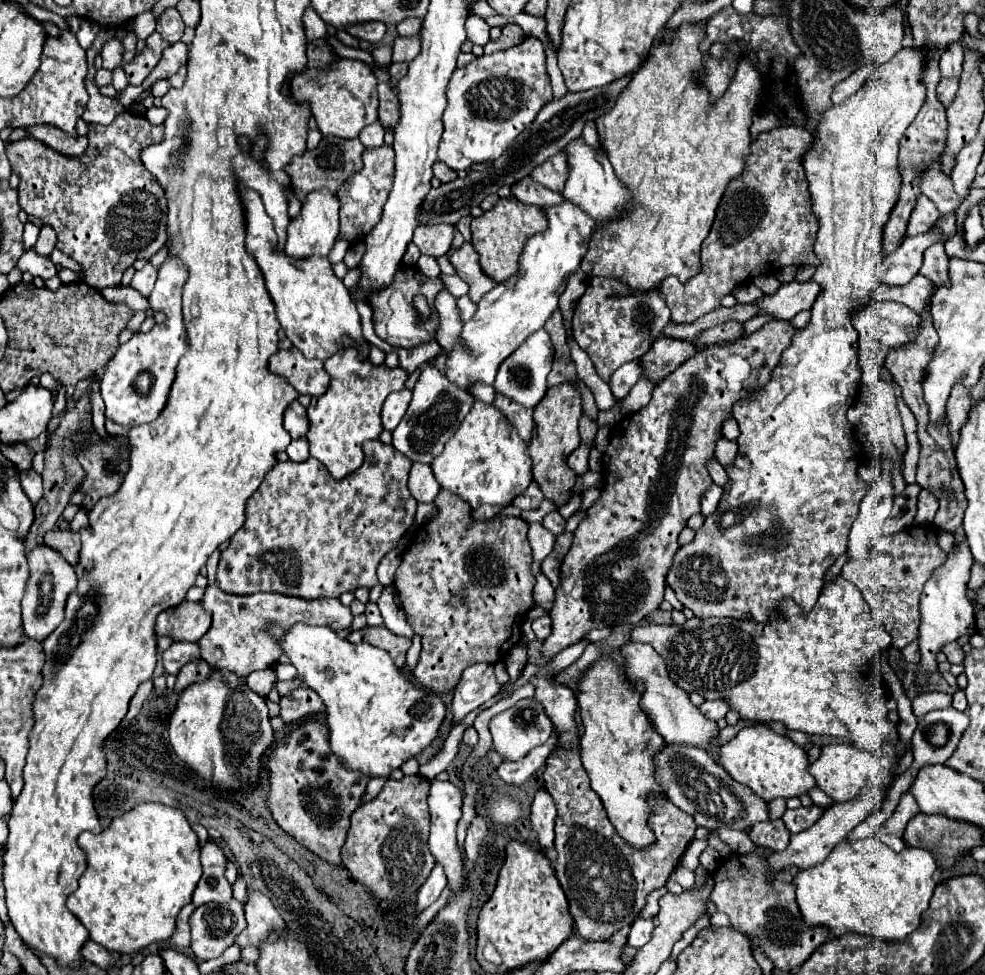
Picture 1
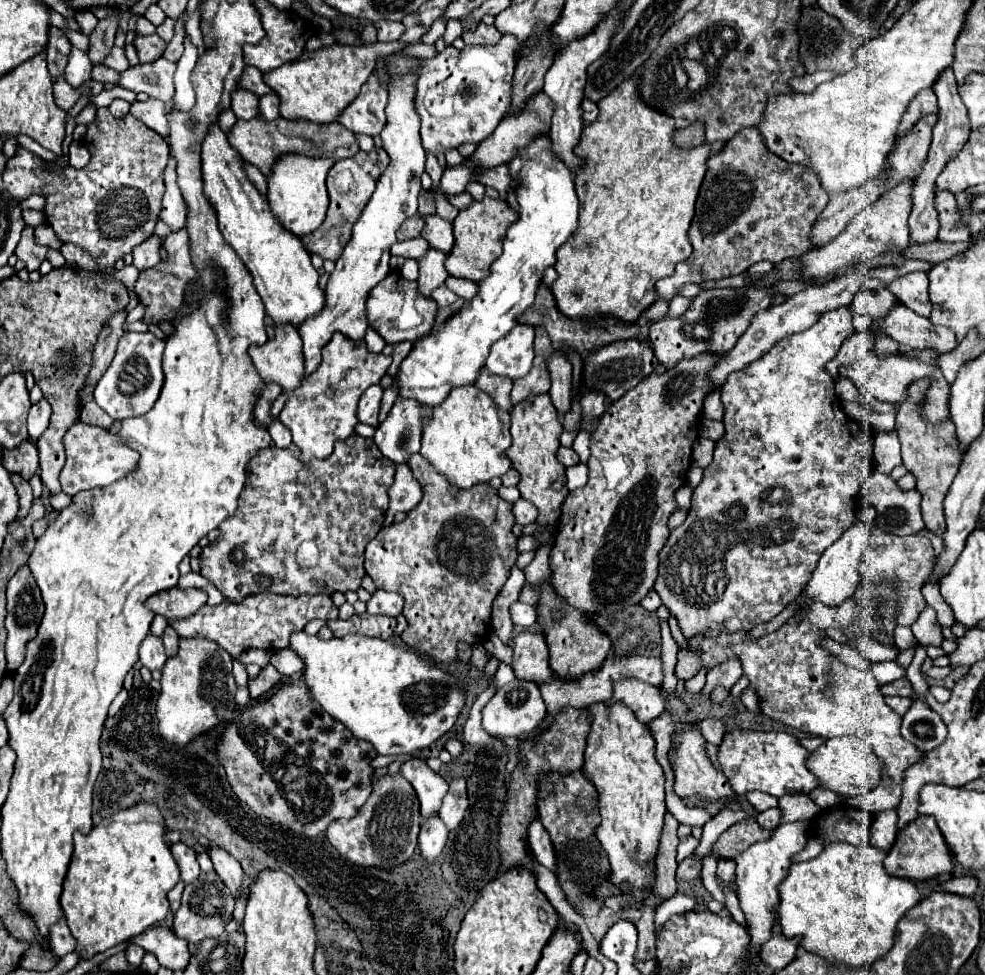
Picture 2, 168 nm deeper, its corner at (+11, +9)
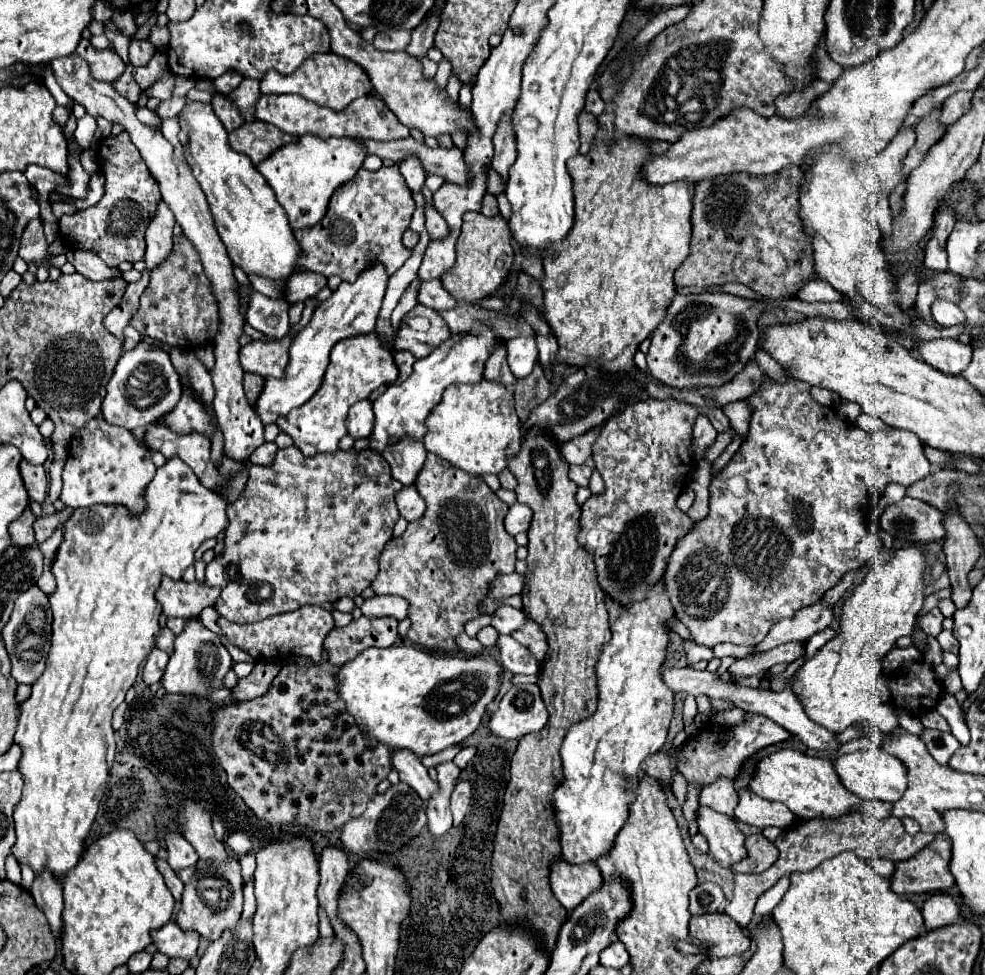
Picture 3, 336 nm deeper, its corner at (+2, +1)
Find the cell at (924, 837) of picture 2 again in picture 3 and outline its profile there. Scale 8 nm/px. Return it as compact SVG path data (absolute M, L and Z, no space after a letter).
M939 833L939 839L927 847L927 851L921 851L915 855L915 859L907 859L903 863L897 863L897 869L891 877L891 891L897 895L915 895L915 893L939 893L953 887L953 875L949 873L949 861L951 861L951 839L943 833Z

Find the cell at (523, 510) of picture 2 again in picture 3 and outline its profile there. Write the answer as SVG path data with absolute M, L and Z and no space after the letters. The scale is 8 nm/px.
M513 503L513 505L509 507L509 513L505 515L505 529L507 529L511 535L525 533L525 531L529 529L531 515L533 515L533 511L531 511L527 505Z

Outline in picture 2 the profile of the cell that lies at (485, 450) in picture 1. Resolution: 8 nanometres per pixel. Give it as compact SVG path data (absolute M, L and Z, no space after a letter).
M476 385L456 387L446 401L436 407L434 417L424 421L420 455L444 475L450 485L470 489L478 483L488 483L494 477L502 477L512 469L512 461L506 457L506 449L512 445L510 415L502 411L490 395Z

